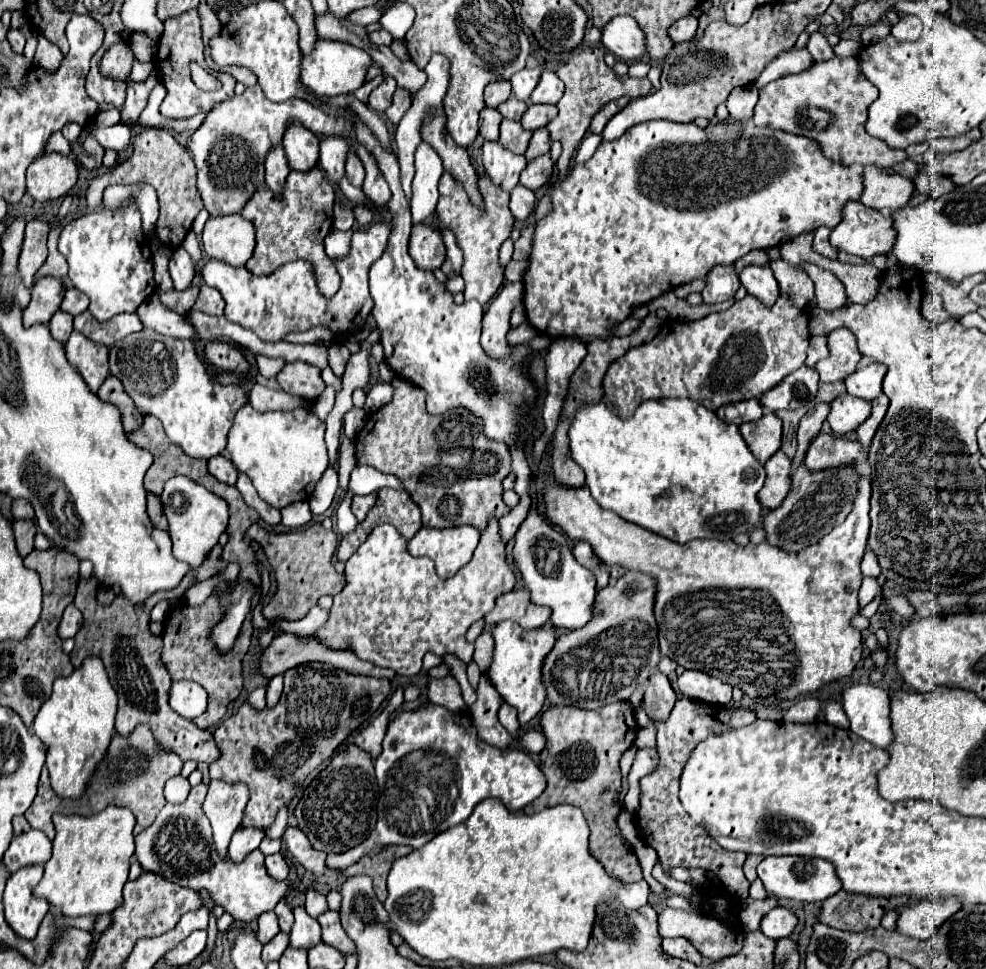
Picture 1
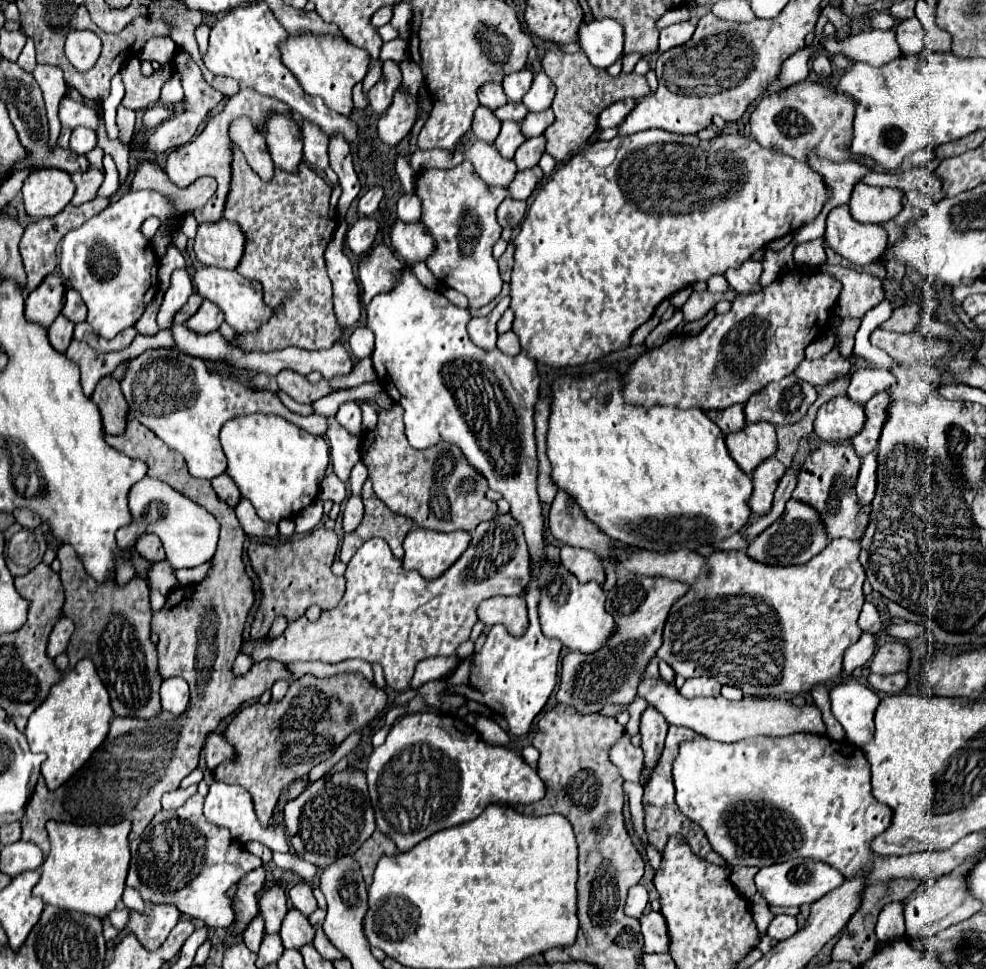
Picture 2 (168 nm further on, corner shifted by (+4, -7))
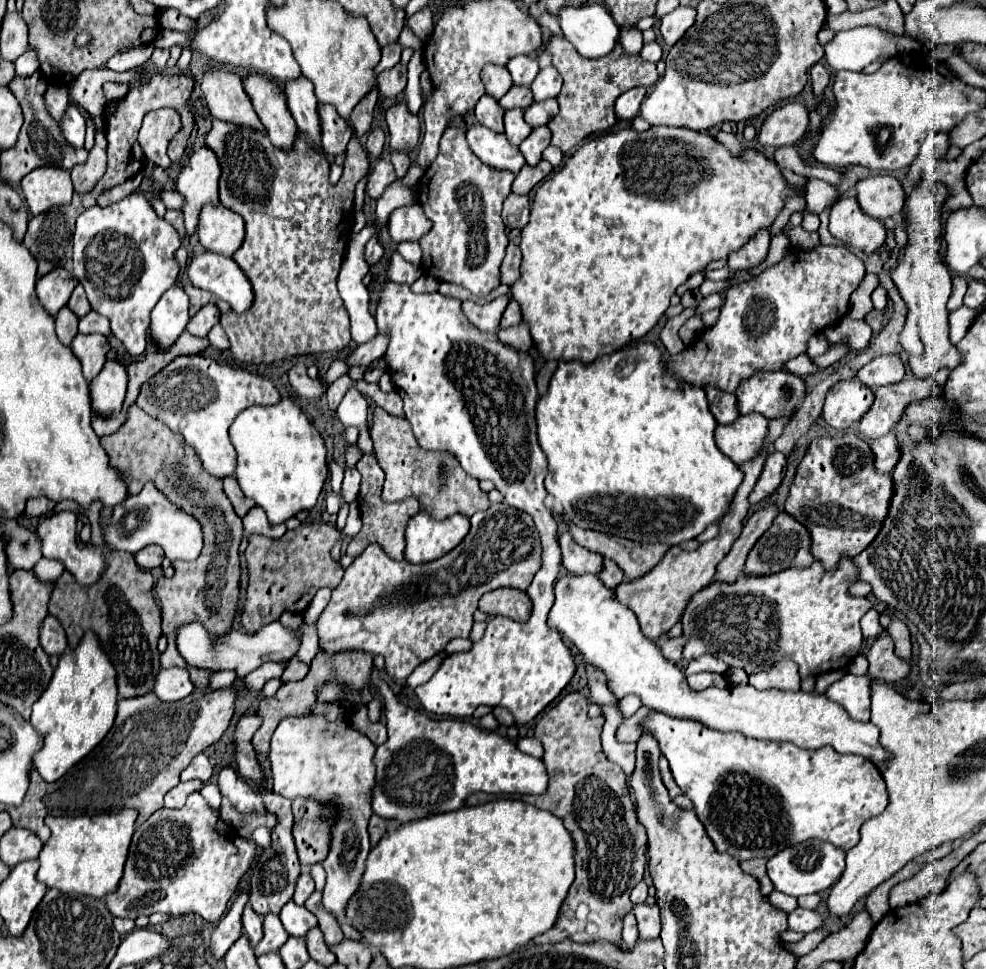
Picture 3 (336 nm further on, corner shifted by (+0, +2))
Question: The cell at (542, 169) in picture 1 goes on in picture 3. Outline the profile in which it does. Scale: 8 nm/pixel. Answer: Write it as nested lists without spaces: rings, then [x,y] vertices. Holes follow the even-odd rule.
[[[541,160],[535,168],[525,166],[525,168],[517,174],[517,178],[515,178],[515,182],[513,182],[513,192],[515,192],[515,194],[529,194],[531,188],[533,188],[535,184],[539,184],[543,178],[547,178],[551,170],[553,170],[553,166],[551,166],[547,160]]]

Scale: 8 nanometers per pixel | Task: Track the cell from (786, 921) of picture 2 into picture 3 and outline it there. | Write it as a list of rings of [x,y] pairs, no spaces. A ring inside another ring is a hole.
[[[797,908],[795,912],[789,914],[789,930],[795,932],[813,932],[819,930],[825,924],[825,914],[813,912],[813,910],[805,910],[805,908]]]

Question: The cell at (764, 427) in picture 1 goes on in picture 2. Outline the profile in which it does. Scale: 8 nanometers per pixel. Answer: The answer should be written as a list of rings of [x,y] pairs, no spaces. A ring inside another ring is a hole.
[[[767,421],[747,423],[743,431],[727,435],[725,443],[735,463],[747,475],[751,475],[757,465],[761,465],[765,459],[769,459],[777,451],[775,427]]]

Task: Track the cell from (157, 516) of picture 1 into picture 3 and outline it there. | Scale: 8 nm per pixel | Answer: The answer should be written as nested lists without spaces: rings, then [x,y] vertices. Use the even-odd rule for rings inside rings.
[[[149,546],[149,548],[143,548],[141,552],[135,554],[135,562],[139,564],[139,568],[145,568],[145,570],[159,568],[163,558],[165,558],[163,548],[159,548],[159,546]]]

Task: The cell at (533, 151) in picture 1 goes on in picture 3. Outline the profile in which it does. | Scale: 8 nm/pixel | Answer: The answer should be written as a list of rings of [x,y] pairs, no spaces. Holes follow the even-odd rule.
[[[539,126],[539,128],[533,128],[533,132],[519,144],[519,150],[525,156],[525,162],[529,166],[539,164],[541,152],[549,146],[549,140],[551,140],[549,128],[547,126]]]

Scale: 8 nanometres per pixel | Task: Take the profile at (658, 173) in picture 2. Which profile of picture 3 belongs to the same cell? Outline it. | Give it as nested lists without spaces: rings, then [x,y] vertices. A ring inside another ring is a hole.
[[[653,126],[647,132],[621,130],[617,134],[607,134],[605,140],[607,140],[607,145],[603,136],[597,138],[597,150],[595,150],[595,140],[585,142],[575,152],[575,156],[567,158],[567,162],[563,164],[559,172],[555,172],[551,178],[547,178],[539,186],[529,224],[523,228],[523,234],[521,234],[521,244],[519,244],[523,252],[521,278],[511,286],[511,294],[521,304],[523,320],[529,324],[529,328],[533,328],[533,342],[537,344],[545,360],[581,360],[589,364],[591,360],[603,354],[617,352],[619,348],[643,338],[659,322],[659,318],[669,308],[669,298],[691,274],[703,272],[711,260],[727,258],[731,250],[739,250],[743,244],[747,244],[747,240],[755,236],[757,230],[769,228],[773,220],[779,216],[783,202],[791,192],[791,186],[785,182],[777,162],[767,160],[763,154],[751,148],[745,150],[743,158],[735,158],[725,146],[721,146],[709,134],[693,132],[687,128]]]

